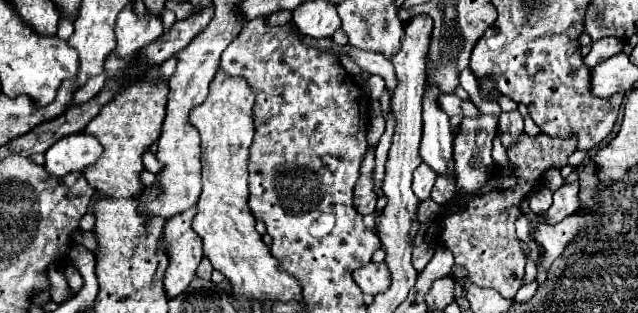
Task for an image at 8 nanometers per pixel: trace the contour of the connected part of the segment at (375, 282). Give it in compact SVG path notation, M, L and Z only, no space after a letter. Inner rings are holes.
M370 262L354 270L354 282L362 288L362 292L376 296L380 292L386 292L386 288L390 286L390 270L386 268L386 262Z

